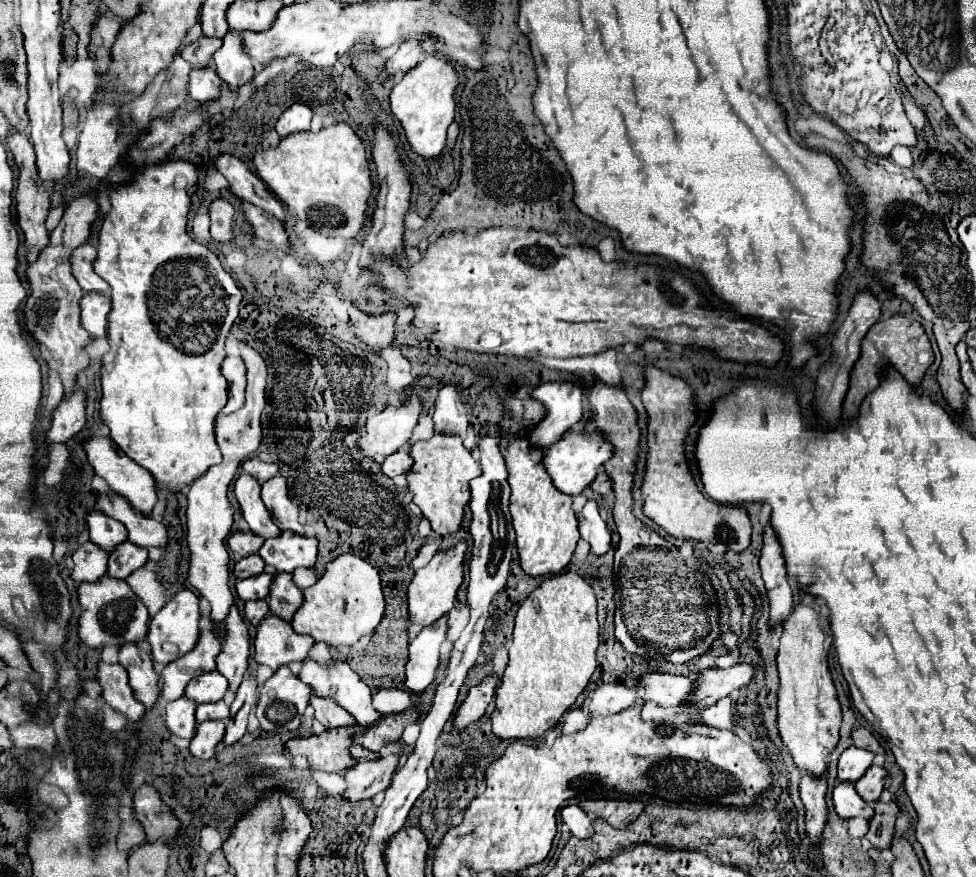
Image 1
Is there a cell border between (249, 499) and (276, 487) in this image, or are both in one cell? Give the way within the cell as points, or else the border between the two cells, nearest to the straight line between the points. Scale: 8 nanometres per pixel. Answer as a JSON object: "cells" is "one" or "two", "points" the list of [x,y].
{"cells":"two","points":[[262,485],[261,500],[263,500],[263,504],[272,514],[275,524],[282,531]]}

